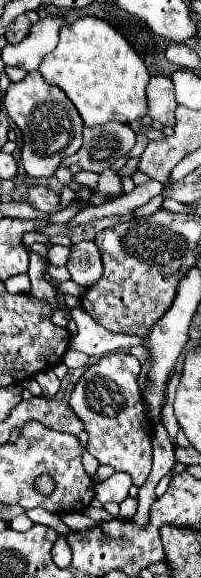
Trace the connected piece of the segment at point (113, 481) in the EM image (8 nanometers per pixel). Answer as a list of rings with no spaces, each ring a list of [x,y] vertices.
[[[116,472],[106,482],[96,486],[96,498],[102,504],[106,504],[106,502],[122,502],[128,496],[130,486],[132,486],[132,478],[126,472]]]

